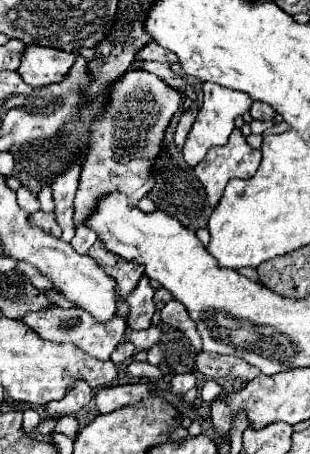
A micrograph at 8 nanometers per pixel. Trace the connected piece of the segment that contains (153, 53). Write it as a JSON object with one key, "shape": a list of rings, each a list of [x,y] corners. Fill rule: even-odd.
{"shape":[[[149,41],[145,47],[141,47],[137,51],[137,59],[145,59],[145,61],[167,61],[167,63],[175,63],[177,55],[173,55],[171,51],[159,47],[155,41]]]}

